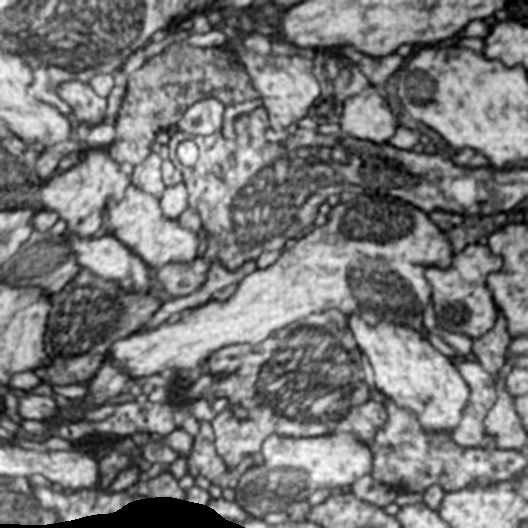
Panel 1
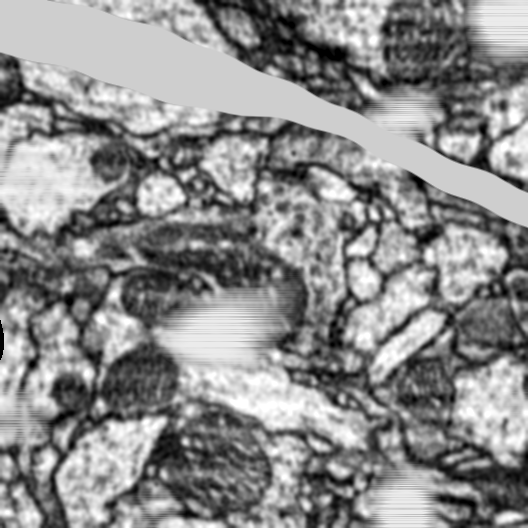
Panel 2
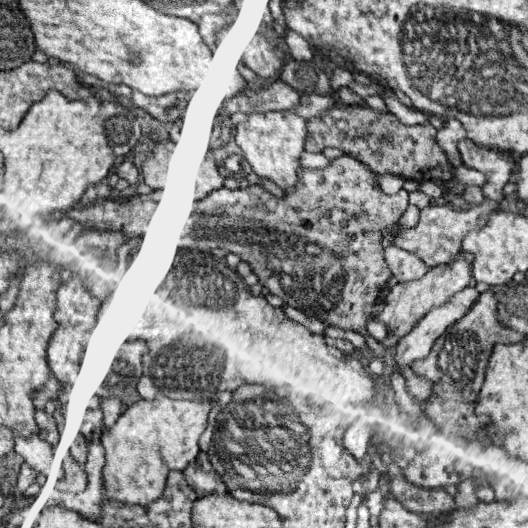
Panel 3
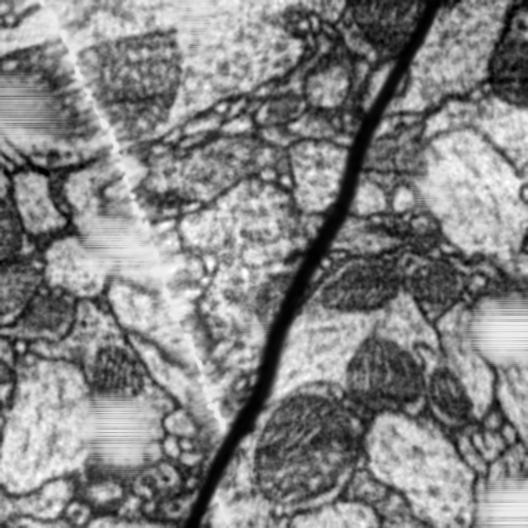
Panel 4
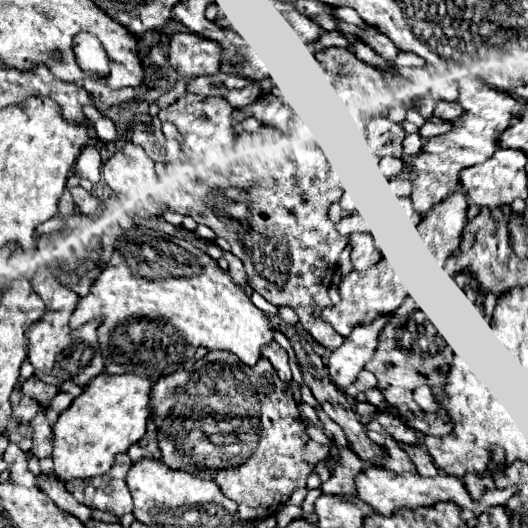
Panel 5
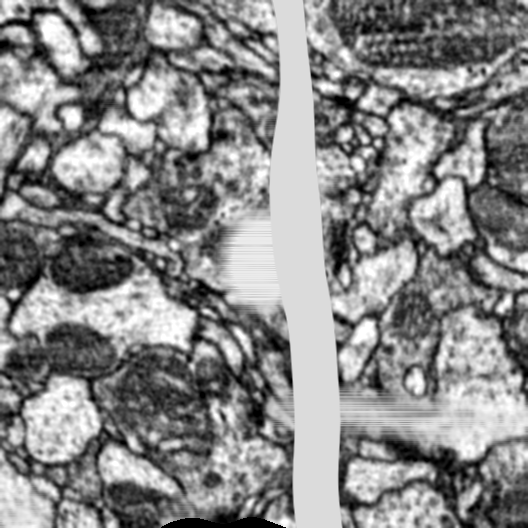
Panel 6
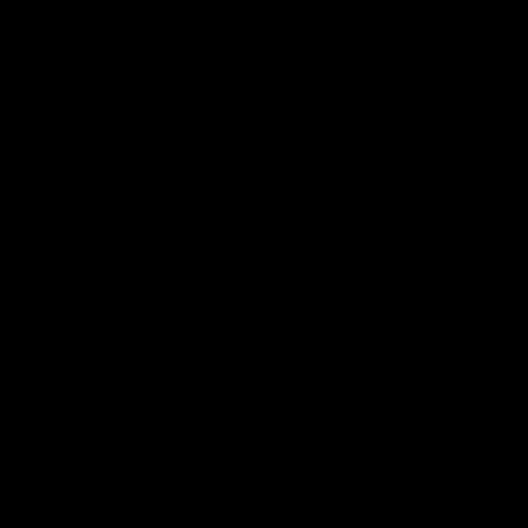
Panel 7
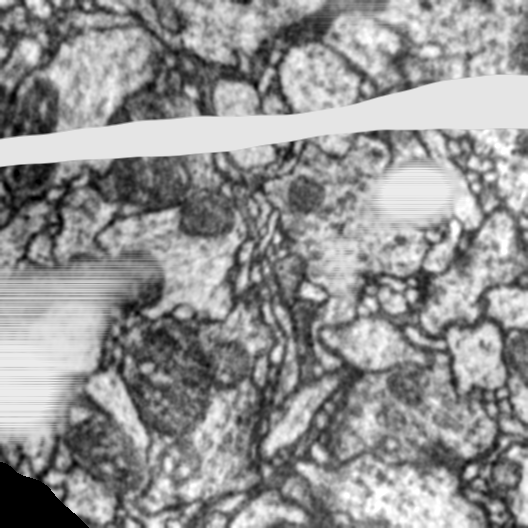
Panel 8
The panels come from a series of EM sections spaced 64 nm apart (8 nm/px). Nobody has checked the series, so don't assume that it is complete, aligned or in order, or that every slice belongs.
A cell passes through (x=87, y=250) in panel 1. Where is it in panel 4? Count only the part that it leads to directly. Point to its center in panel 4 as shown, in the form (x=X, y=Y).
(x=171, y=379)

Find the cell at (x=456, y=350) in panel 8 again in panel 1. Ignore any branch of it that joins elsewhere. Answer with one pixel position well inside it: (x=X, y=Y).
(x=82, y=194)

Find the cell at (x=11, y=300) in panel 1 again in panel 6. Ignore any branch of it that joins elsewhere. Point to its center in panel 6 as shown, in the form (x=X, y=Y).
(x=478, y=398)

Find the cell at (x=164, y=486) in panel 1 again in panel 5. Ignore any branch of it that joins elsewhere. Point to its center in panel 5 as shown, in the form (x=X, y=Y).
(x=342, y=512)

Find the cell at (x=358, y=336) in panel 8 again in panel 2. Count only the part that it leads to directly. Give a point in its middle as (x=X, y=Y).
(x=405, y=292)

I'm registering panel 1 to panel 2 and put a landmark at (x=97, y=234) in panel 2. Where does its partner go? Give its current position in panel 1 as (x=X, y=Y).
(x=444, y=172)

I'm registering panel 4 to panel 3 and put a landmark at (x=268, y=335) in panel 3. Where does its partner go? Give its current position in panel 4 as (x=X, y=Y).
(x=292, y=340)

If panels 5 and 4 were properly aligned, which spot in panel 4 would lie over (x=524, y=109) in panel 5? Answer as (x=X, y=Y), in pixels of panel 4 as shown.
(x=51, y=194)

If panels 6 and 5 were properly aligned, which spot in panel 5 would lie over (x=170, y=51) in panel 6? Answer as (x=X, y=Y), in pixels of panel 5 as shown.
(x=196, y=82)

